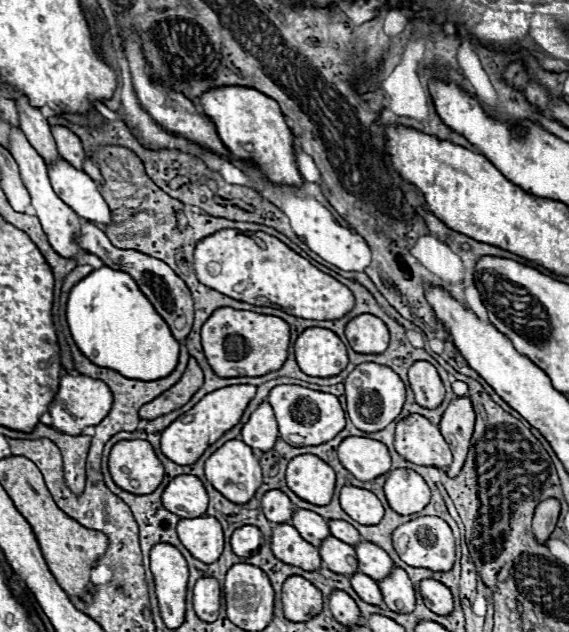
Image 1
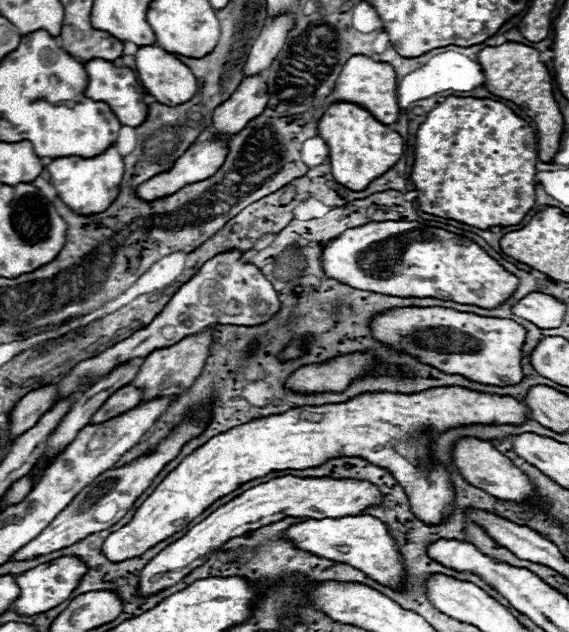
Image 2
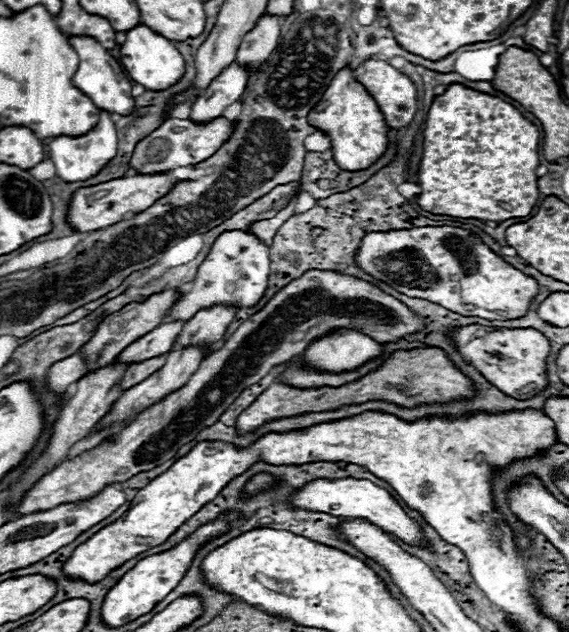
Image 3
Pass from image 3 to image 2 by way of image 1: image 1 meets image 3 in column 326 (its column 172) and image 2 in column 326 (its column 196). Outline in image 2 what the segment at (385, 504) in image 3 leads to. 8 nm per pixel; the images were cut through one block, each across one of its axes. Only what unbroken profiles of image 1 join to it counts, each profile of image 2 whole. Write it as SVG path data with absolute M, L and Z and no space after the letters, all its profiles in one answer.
M282 476L274 478L266 484L254 486L240 494L238 498L230 500L228 504L220 506L216 512L212 512L206 520L196 524L188 530L186 536L172 542L168 548L164 548L156 558L152 558L142 574L140 574L140 594L150 596L152 592L160 592L164 588L170 588L180 578L184 578L188 572L204 564L208 556L226 544L230 538L242 536L250 530L258 530L266 524L278 522L286 516L300 516L300 518L340 518L340 516L354 516L366 506L378 504L380 492L370 482L362 480L334 480L334 478L294 478L294 476Z

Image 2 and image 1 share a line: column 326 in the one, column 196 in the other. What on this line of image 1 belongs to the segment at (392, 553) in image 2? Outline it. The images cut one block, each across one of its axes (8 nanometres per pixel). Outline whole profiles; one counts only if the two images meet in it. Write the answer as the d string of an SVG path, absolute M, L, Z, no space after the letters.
M212 516L182 518L176 526L178 538L184 548L200 562L214 564L222 554L222 526Z

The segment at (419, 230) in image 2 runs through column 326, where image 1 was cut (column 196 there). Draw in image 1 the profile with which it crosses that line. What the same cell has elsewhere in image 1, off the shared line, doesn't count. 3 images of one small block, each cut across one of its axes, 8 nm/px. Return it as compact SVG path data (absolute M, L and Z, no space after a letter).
M236 228L214 232L196 244L192 266L198 280L212 290L254 306L278 304L298 318L336 320L354 308L354 296L344 284L320 272L306 258L266 232L250 234Z

